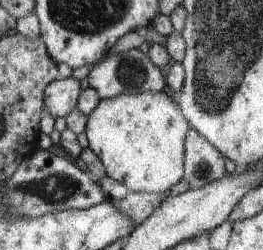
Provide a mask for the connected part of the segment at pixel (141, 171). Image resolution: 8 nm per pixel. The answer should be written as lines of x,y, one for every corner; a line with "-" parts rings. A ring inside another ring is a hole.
164,90
146,91
135,95
118,95
101,100
87,116
84,132
89,147
105,167
107,176
124,184
129,191
162,194
182,180
184,176
184,138
188,132
187,118
182,116
180,106

